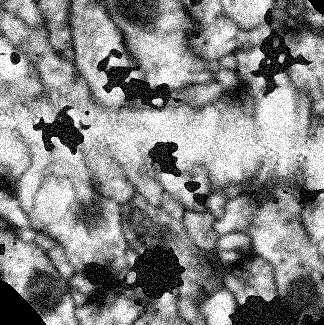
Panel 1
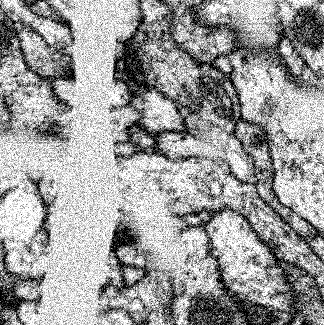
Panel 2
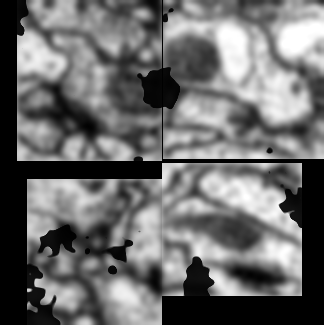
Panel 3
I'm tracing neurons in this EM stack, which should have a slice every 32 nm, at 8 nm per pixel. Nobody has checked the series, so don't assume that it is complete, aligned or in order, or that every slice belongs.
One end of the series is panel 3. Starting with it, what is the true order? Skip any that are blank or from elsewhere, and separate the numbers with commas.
3, 1, 2

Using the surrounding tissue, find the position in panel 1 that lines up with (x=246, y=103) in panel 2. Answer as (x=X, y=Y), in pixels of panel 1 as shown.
(x=113, y=218)

